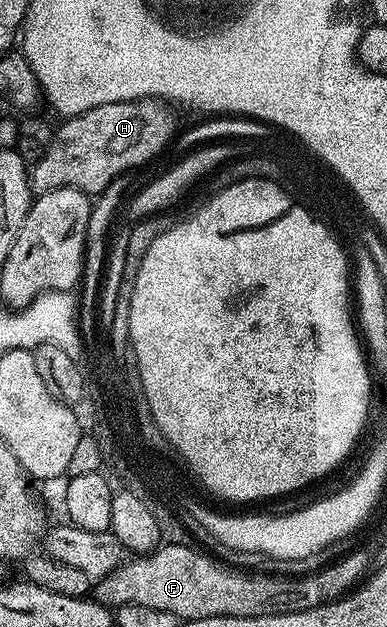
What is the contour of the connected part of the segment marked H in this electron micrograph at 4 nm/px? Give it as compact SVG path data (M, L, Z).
M159 99L102 103L90 111L69 117L47 142L45 154L30 169L33 194L70 187L89 195L103 193L105 187L123 173L152 161L168 145L176 129L176 117Z

